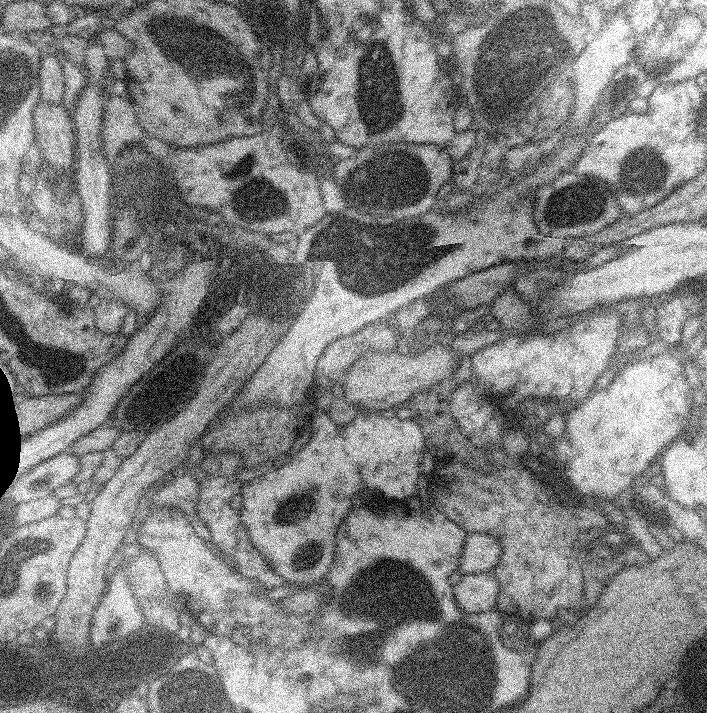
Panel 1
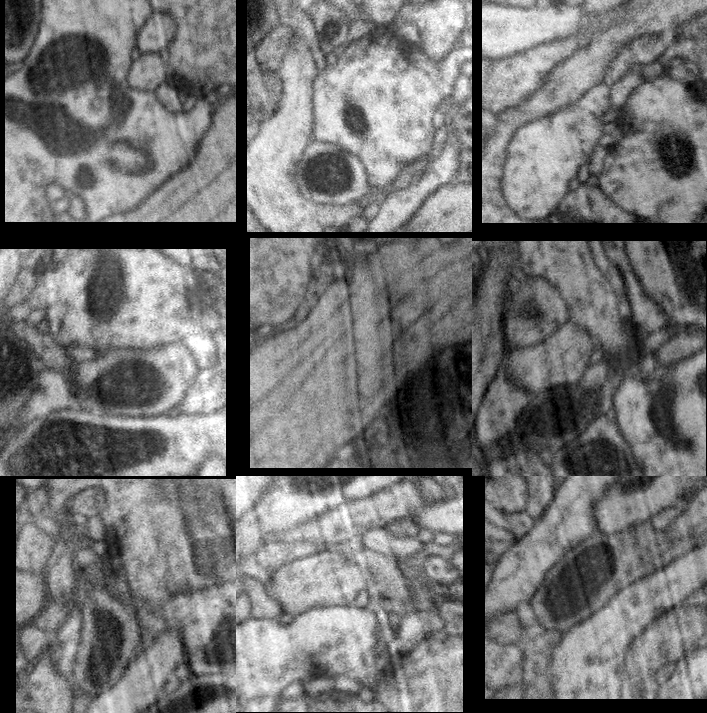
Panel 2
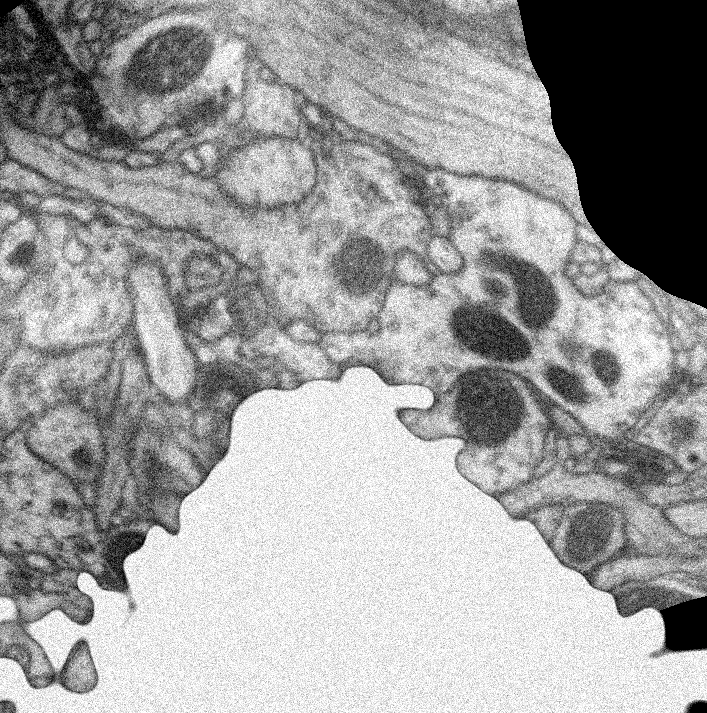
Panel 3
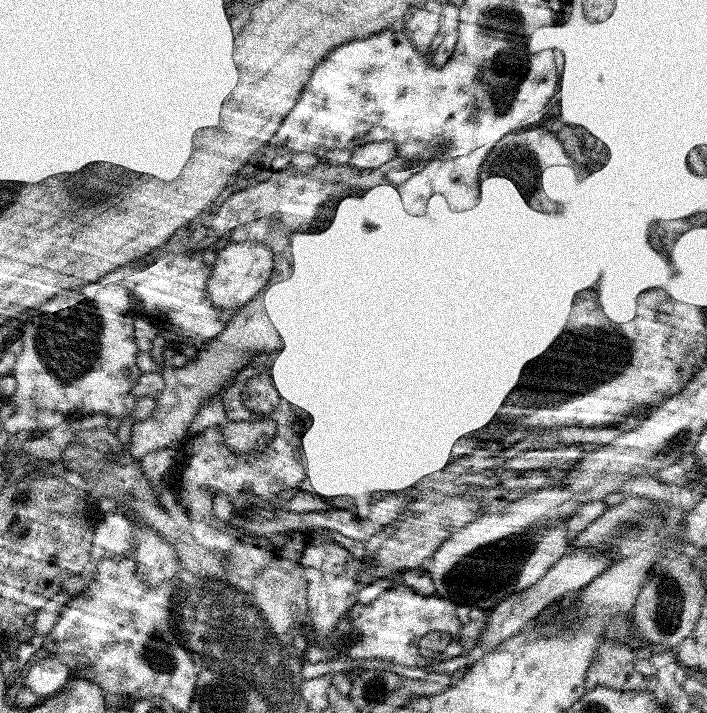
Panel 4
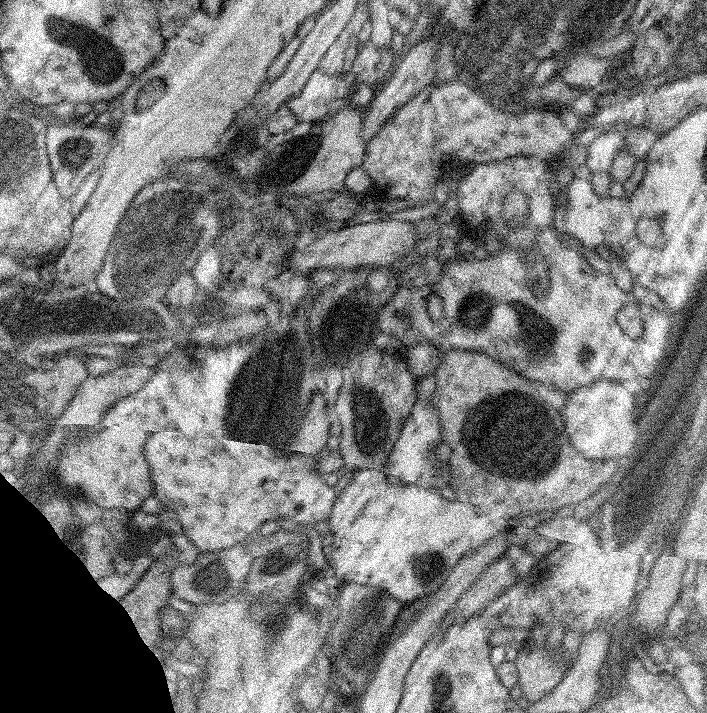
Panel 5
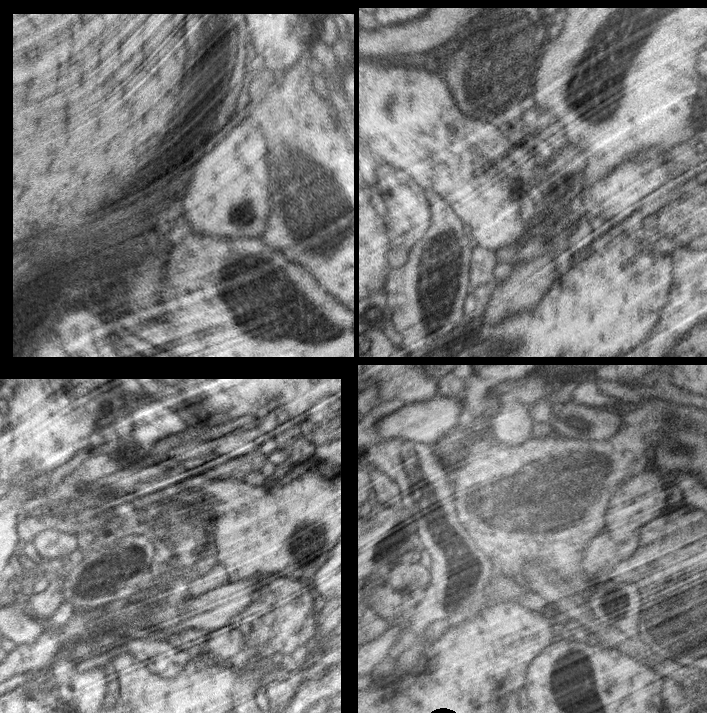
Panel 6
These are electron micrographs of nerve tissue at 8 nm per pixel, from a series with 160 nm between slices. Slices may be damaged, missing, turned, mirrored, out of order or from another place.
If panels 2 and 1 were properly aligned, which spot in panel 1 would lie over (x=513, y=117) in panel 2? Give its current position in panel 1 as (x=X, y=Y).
(x=571, y=393)

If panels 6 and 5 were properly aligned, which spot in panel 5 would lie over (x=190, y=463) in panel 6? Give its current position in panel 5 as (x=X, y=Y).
(x=535, y=177)

